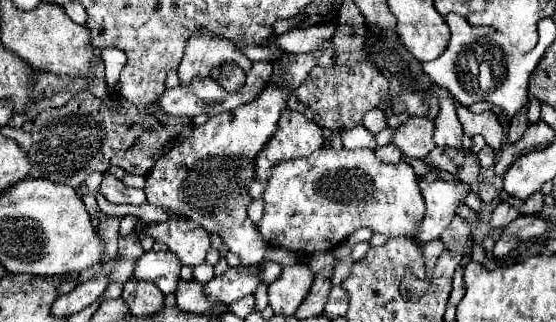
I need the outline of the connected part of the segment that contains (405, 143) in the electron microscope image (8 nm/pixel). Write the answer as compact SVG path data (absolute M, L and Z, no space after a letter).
M410 118L398 126L392 134L392 144L400 148L404 156L424 158L434 148L434 122L428 118Z

